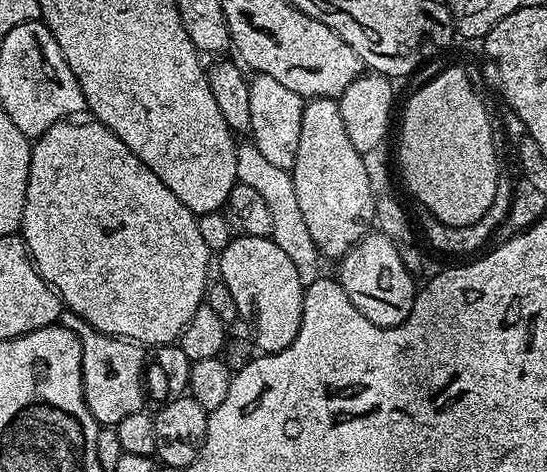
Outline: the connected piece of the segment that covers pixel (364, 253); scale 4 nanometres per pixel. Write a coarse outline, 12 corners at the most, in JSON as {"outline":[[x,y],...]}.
{"outline":[[373,229],[340,260],[351,305],[380,327],[411,313],[418,284]]}

